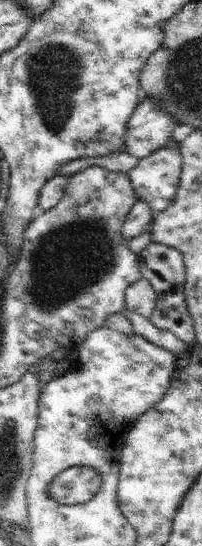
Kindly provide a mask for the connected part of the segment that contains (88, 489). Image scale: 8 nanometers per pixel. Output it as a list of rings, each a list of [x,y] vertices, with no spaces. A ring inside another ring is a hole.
[[[72,466],[60,472],[50,484],[50,495],[64,505],[88,503],[100,490],[102,476],[90,466]]]

